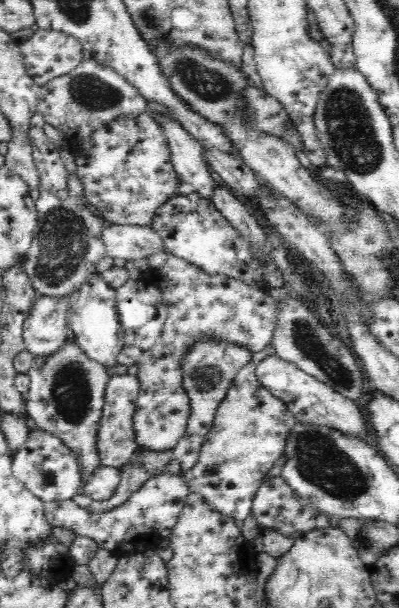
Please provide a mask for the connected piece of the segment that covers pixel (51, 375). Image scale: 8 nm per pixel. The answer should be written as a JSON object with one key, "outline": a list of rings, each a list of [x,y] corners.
{"outline":[[[67,339],[56,353],[35,356],[27,371],[31,379],[25,397],[27,416],[35,427],[59,437],[76,454],[81,469],[81,489],[101,465],[96,439],[103,415],[104,391],[110,379],[106,369],[105,365],[90,359],[75,340]]]}

